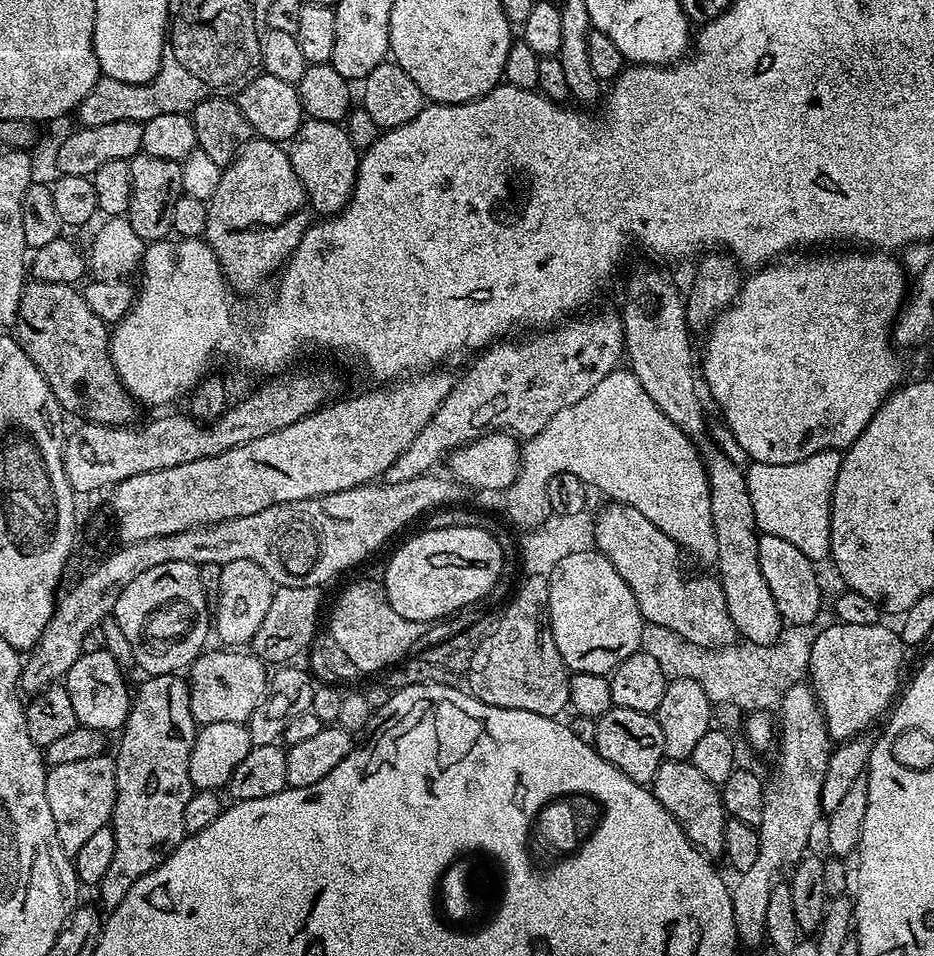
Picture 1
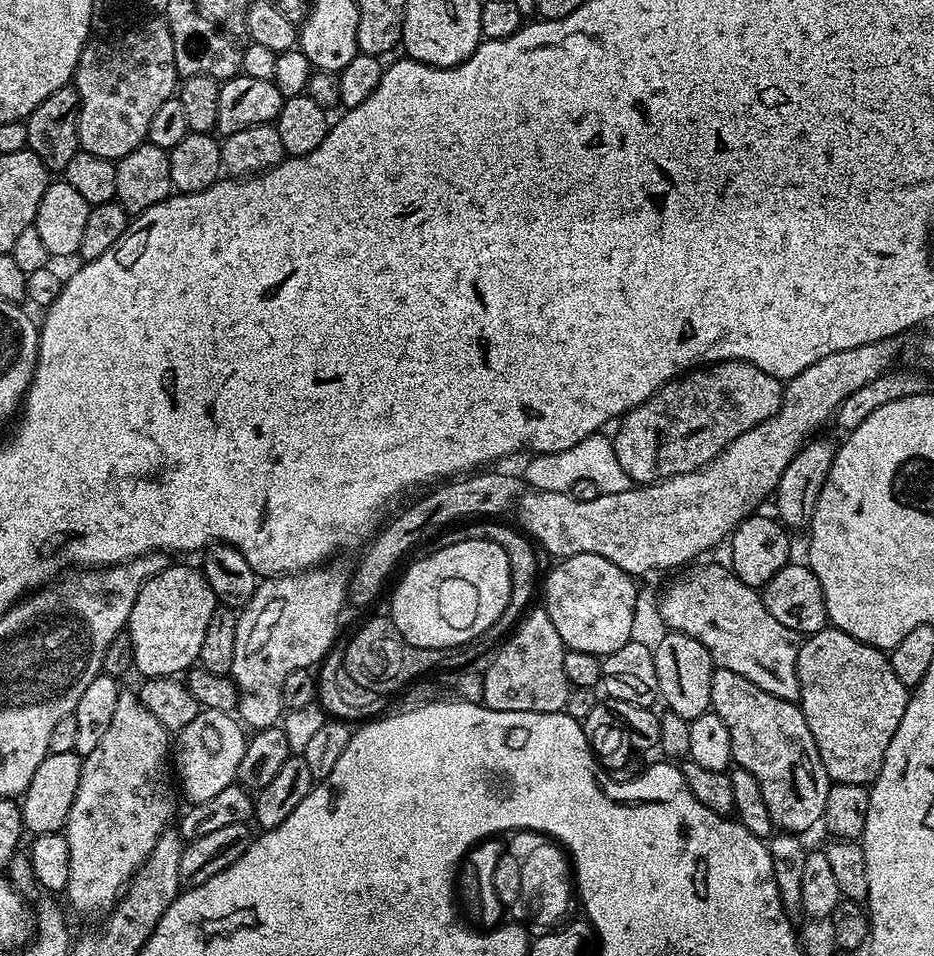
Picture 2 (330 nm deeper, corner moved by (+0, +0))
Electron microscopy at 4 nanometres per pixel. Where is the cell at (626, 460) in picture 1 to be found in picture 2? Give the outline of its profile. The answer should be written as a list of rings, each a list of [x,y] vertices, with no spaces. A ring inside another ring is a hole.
[[[604,434],[587,436],[582,442],[561,452],[542,452],[531,457],[533,460],[522,471],[523,479],[529,489],[538,492],[567,492],[574,482],[582,478],[594,482],[605,492],[626,492],[630,487],[627,474],[618,466],[618,458],[612,449],[612,441]]]

